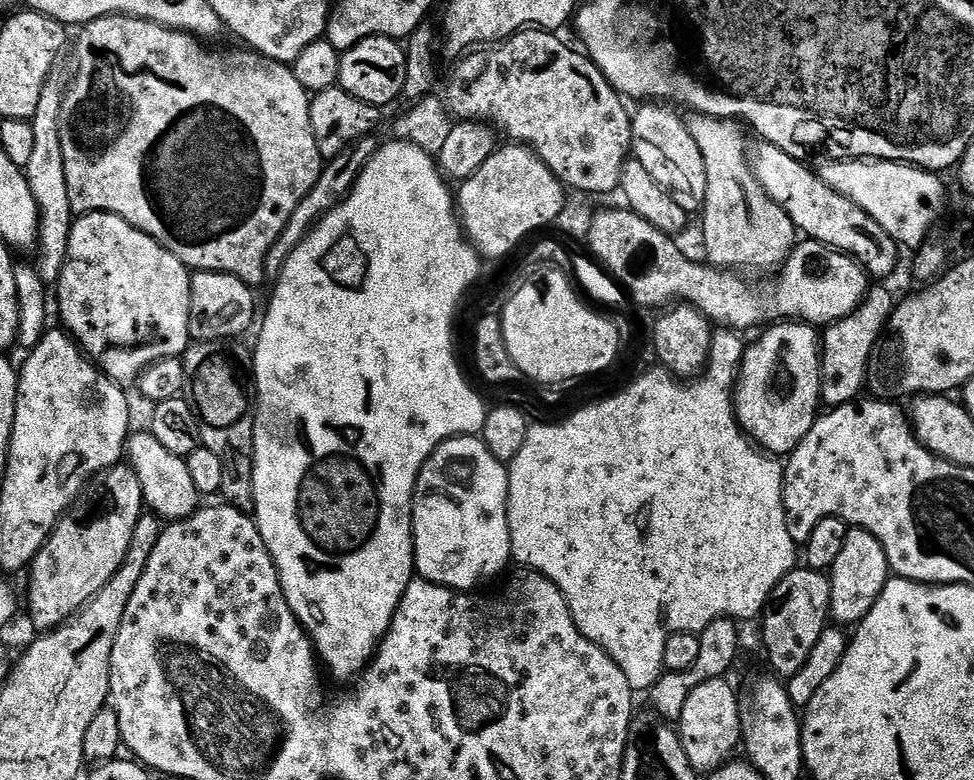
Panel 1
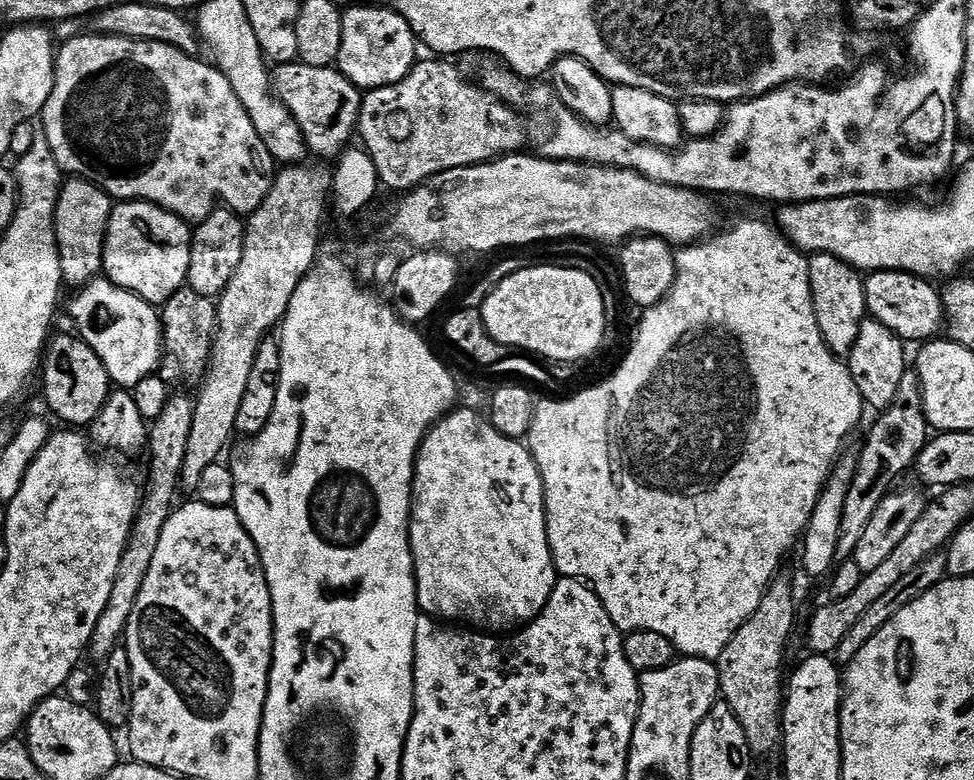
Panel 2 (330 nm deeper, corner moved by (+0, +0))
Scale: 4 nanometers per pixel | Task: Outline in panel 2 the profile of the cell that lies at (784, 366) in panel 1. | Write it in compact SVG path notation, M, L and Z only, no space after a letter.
M817 252L808 261L810 290L814 302L814 314L824 335L824 341L832 348L837 358L847 358L852 353L854 342L858 342L858 330L868 316L865 277L846 262L825 252Z

